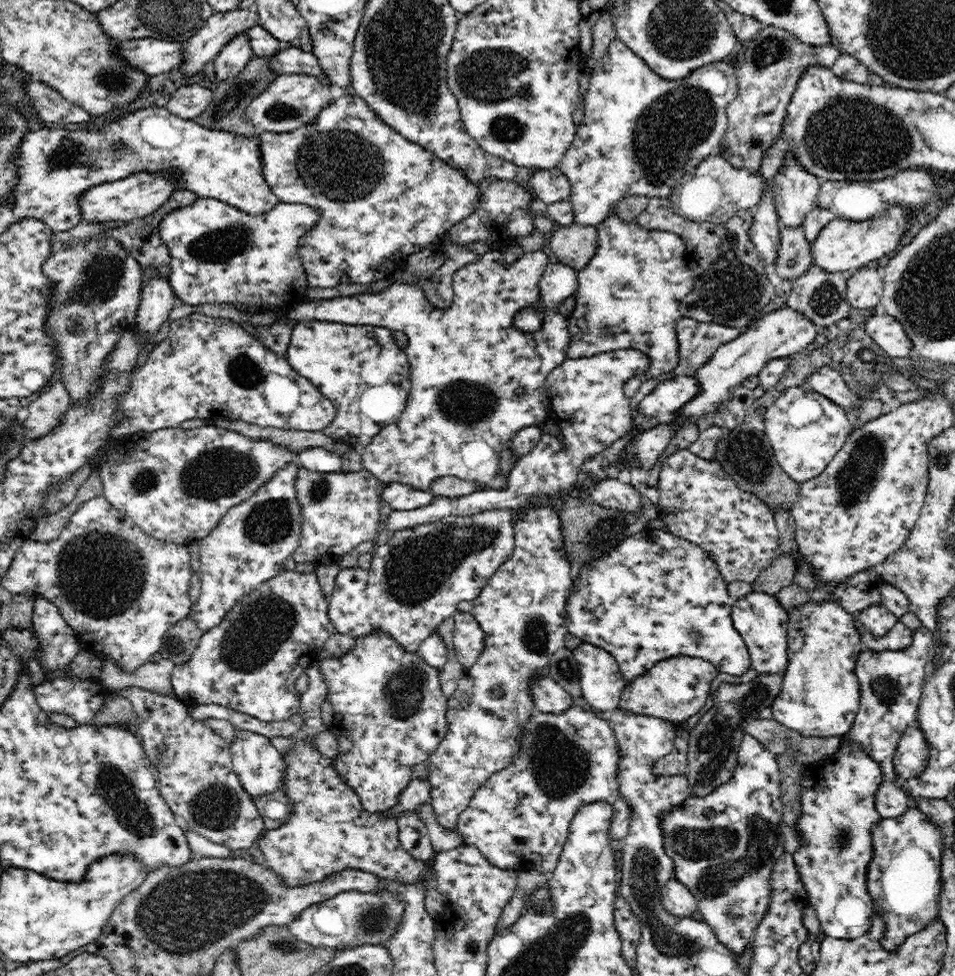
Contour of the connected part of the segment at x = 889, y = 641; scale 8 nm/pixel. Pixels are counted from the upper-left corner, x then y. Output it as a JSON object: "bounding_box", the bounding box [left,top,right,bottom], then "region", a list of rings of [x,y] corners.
{"bounding_box":[852,614,913,651],"region":[[[852,614],[855,621],[855,626],[858,627],[859,634],[862,635],[862,644],[865,649],[873,651],[883,650],[902,650],[912,642],[913,630],[906,627],[901,621],[894,624],[888,629],[886,634],[876,636],[868,633],[862,623],[856,618],[856,614]]]}

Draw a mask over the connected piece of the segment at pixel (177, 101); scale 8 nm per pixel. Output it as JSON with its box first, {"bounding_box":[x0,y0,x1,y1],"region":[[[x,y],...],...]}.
{"bounding_box":[167,84,212,120],"region":[[[198,84],[182,85],[168,100],[167,109],[184,120],[194,120],[212,102],[212,91]]]}

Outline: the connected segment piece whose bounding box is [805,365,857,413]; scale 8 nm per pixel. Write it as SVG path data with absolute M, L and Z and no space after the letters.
M822 366L814 374L806 376L806 387L826 395L832 402L839 403L846 413L856 401L857 396L848 388L840 373L829 366Z

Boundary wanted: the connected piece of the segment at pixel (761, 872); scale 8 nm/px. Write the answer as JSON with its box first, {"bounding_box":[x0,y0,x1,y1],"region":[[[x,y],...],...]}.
{"bounding_box":[662,733,786,956],"region":[[[745,733],[742,738],[739,749],[737,750],[738,762],[736,768],[732,774],[732,778],[725,782],[723,785],[715,788],[706,797],[690,796],[688,800],[683,802],[682,808],[672,810],[668,816],[664,816],[664,822],[662,822],[662,829],[664,829],[664,845],[666,847],[667,854],[674,859],[675,874],[674,879],[678,882],[684,883],[684,886],[688,887],[688,890],[692,892],[697,901],[697,911],[702,916],[702,921],[708,924],[712,928],[713,934],[717,939],[727,946],[732,953],[739,956],[744,952],[746,946],[750,944],[750,938],[753,937],[753,932],[757,930],[762,919],[764,919],[765,912],[769,910],[770,895],[772,895],[772,889],[769,886],[770,874],[774,867],[777,858],[786,850],[784,848],[784,833],[780,824],[783,822],[783,804],[780,801],[780,788],[781,788],[781,776],[779,771],[779,764],[777,763],[777,755],[768,752],[764,748],[763,744],[760,744],[756,738]]]}

